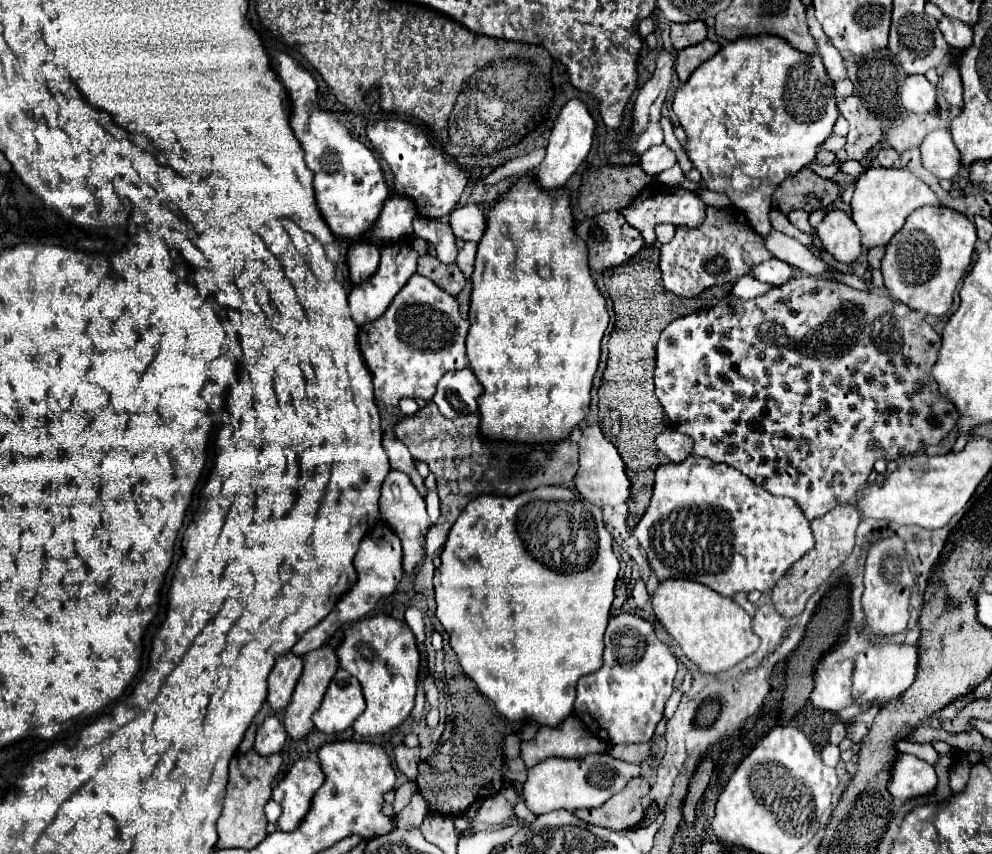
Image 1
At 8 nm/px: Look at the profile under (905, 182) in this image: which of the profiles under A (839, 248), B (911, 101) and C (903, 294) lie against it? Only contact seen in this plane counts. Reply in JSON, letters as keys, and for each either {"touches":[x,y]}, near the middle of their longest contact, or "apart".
{"A":{"touches":[858,229]},"B":"apart","C":{"touches":[906,219]}}

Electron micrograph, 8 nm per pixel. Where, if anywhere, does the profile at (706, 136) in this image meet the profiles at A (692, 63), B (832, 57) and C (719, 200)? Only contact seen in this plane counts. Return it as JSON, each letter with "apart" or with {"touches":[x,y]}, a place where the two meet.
{"A":{"touches":[700,65]},"B":{"touches":[825,68]},"C":{"touches":[721,193]}}

